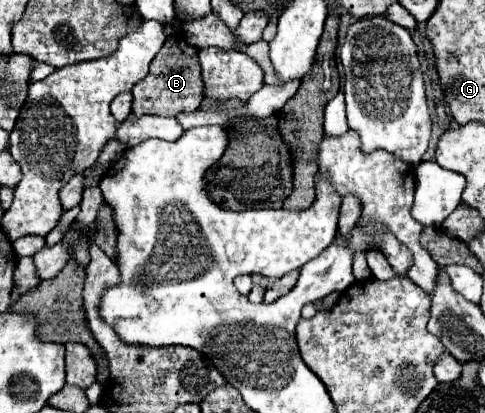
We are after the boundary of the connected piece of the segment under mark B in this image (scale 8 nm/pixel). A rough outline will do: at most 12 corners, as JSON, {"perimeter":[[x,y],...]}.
{"perimeter":[[168,36],[132,88],[132,114],[178,116],[204,98],[196,48]]}

